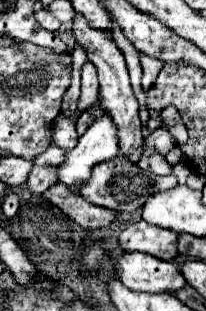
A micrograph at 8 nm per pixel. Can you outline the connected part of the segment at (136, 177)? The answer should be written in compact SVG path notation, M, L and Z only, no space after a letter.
M114 157L106 163L98 163L96 167L92 167L92 175L88 181L80 183L78 193L88 199L94 205L106 207L106 209L114 209L114 211L136 211L140 209L148 197L152 197L158 191L168 191L172 187L176 187L178 181L174 175L166 175L166 177L158 177L150 171L142 171L138 165L132 165L128 159L124 157Z

